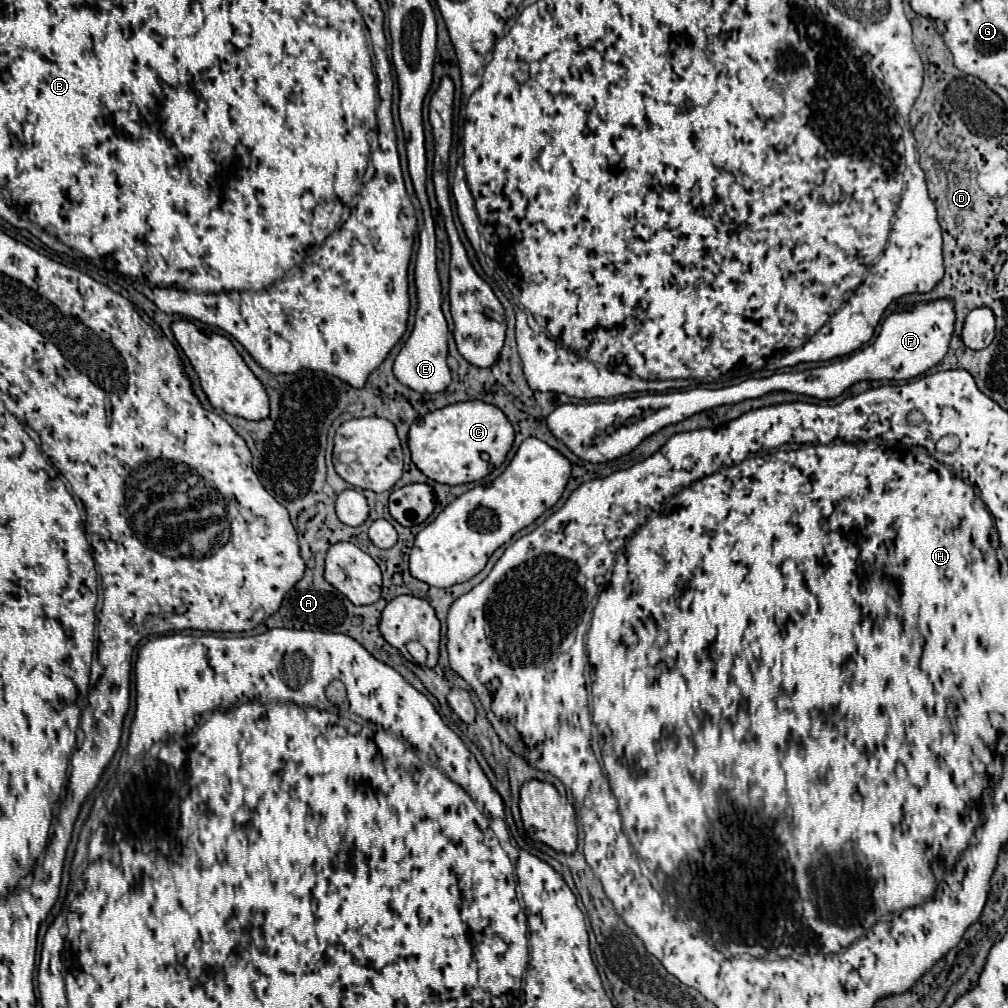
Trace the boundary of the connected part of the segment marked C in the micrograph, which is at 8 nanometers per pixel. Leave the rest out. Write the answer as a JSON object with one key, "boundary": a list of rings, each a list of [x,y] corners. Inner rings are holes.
{"boundary":[[[470,400],[434,410],[410,426],[408,448],[416,468],[430,480],[456,486],[488,476],[512,448],[514,428],[504,412],[492,404]]]}

